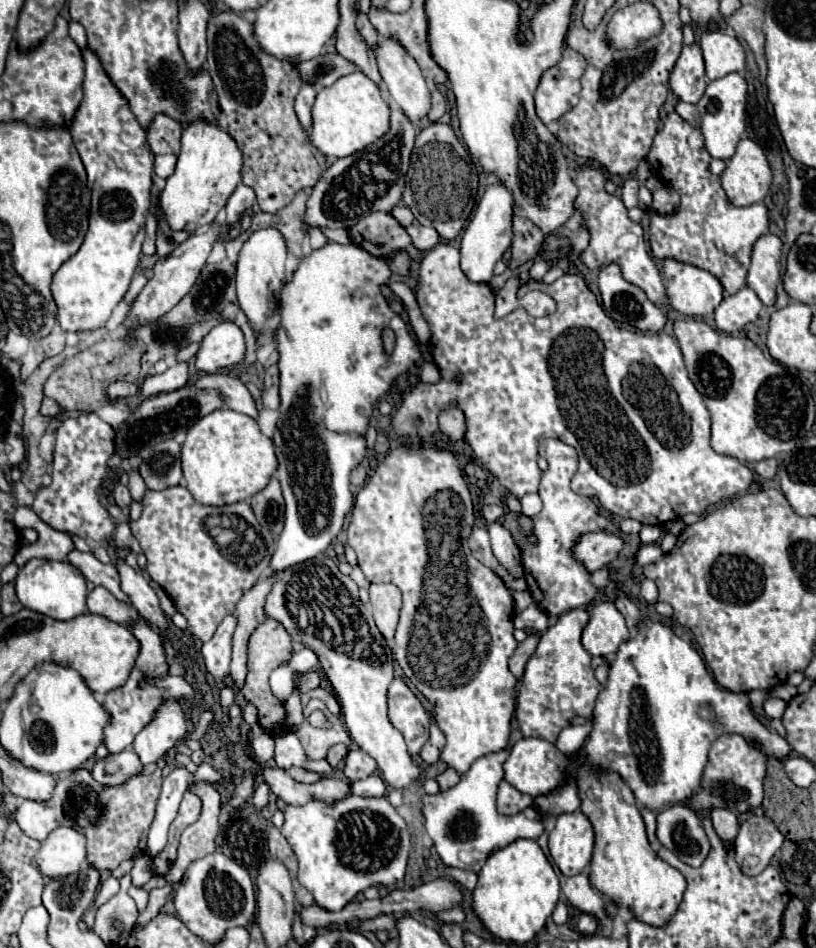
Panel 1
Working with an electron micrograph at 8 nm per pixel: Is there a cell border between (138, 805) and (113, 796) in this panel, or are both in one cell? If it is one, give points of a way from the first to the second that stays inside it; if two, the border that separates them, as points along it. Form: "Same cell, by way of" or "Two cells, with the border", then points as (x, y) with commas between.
Same cell, by way of (127, 798)

